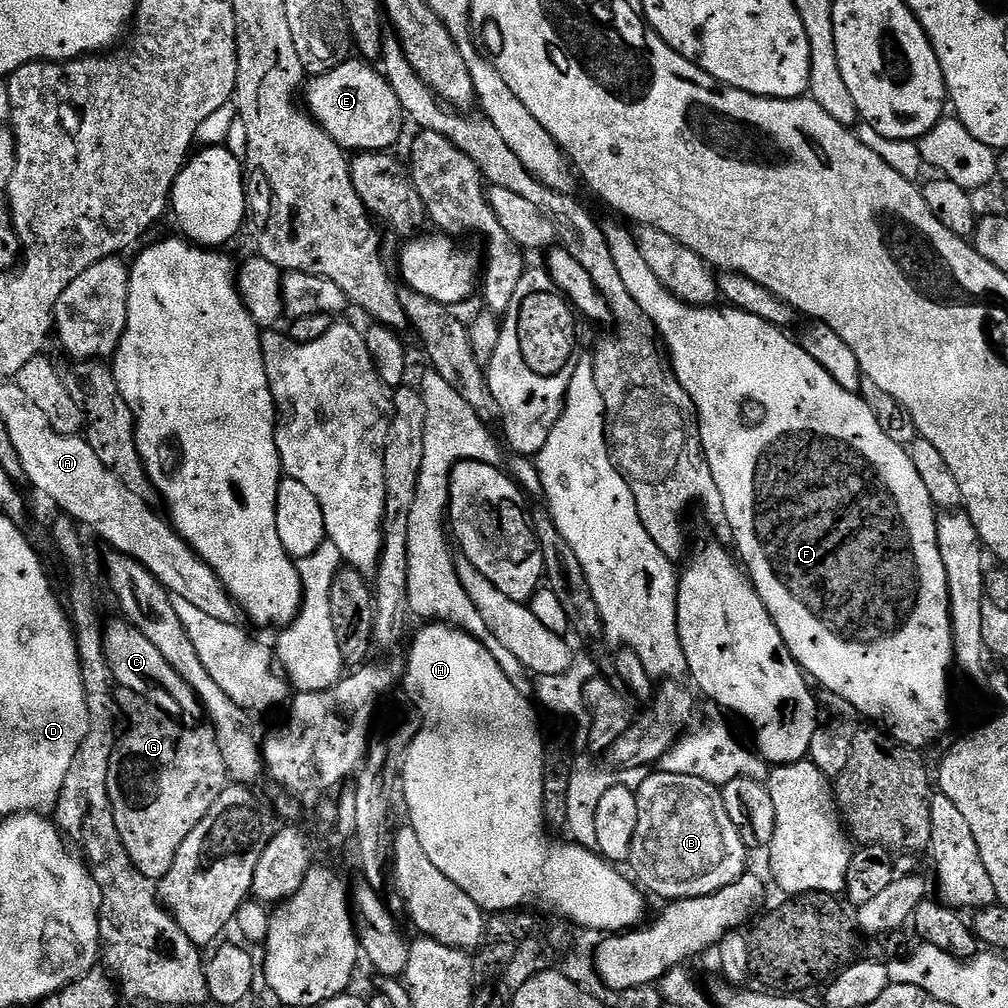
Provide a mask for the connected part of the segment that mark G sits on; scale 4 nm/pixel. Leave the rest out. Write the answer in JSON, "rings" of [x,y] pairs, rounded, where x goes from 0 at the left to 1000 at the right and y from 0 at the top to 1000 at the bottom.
{"rings":[[[143,698],[139,706],[128,708],[127,723],[124,726],[122,723],[113,748],[109,748],[105,780],[113,808],[113,819],[117,819],[121,839],[125,839],[125,847],[129,847],[133,859],[137,859],[140,867],[152,875],[158,875],[167,866],[169,859],[173,859],[173,851],[181,835],[185,835],[188,823],[205,814],[208,800],[212,800],[216,788],[220,788],[220,784],[228,778],[213,725],[206,720],[187,721],[190,722],[182,722],[177,715],[170,714],[157,699]]]}

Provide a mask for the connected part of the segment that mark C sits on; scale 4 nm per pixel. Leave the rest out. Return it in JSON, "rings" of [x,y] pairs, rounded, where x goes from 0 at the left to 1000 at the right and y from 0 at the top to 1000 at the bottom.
{"rings":[[[122,613],[114,614],[109,617],[107,615],[102,620],[104,653],[111,666],[112,676],[118,682],[120,679],[131,687],[155,687],[160,683],[190,713],[188,715],[201,715],[198,713],[203,713],[204,710],[202,699],[198,697],[198,692],[188,677],[185,677],[185,673],[181,673],[181,669],[177,669],[177,665],[173,665],[173,661],[165,657],[160,647],[145,634],[145,629],[141,629]]]}

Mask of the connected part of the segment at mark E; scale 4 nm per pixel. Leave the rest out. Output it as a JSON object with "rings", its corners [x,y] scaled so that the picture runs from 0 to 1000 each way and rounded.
{"rings":[[[346,58],[340,63],[336,63],[331,69],[327,69],[318,75],[311,75],[305,80],[300,95],[306,98],[305,110],[314,123],[318,123],[331,141],[335,141],[342,149],[358,149],[360,151],[379,151],[389,149],[389,146],[397,139],[397,130],[403,124],[403,116],[399,105],[395,101],[395,93],[387,85],[387,81],[381,76],[380,70],[373,71],[368,63],[357,58]]]}

